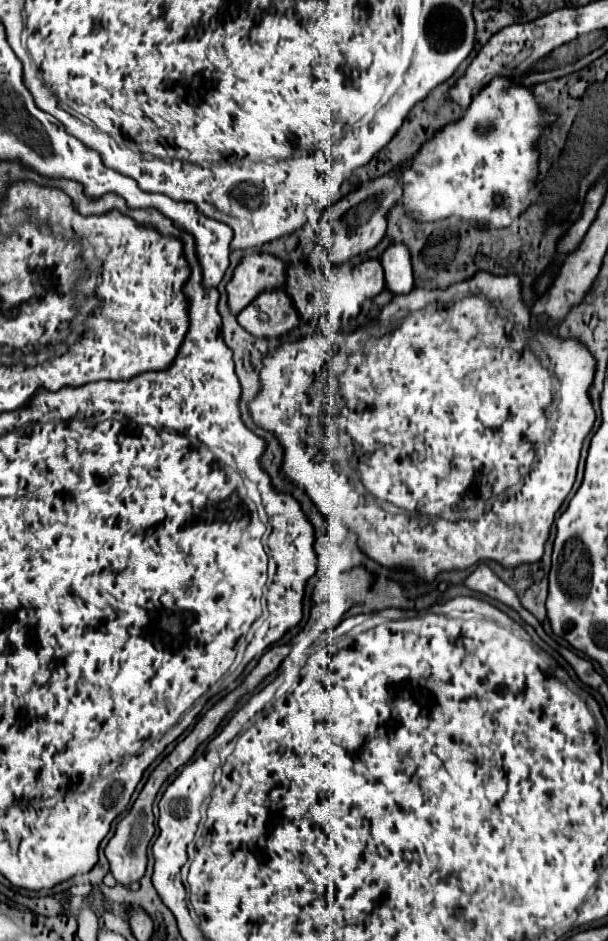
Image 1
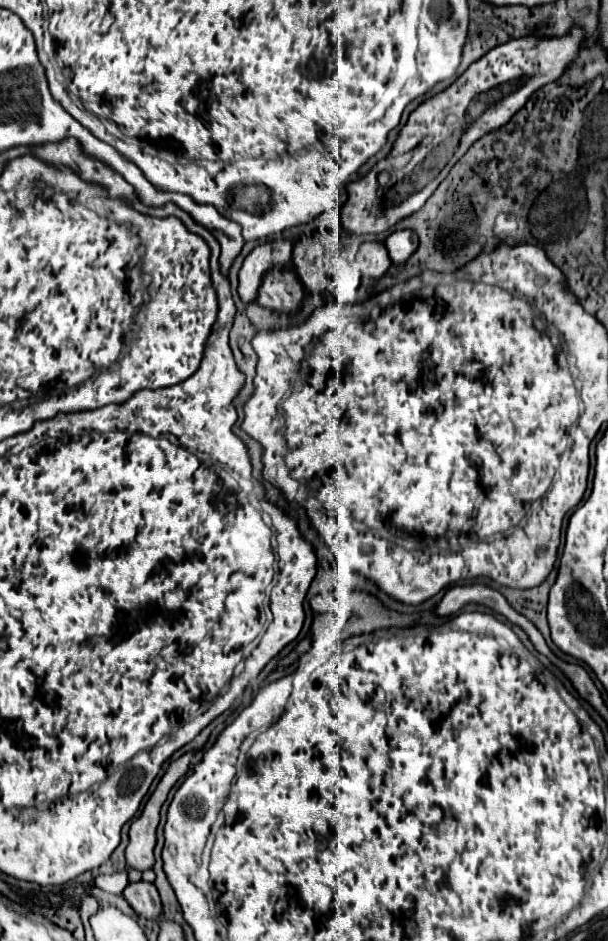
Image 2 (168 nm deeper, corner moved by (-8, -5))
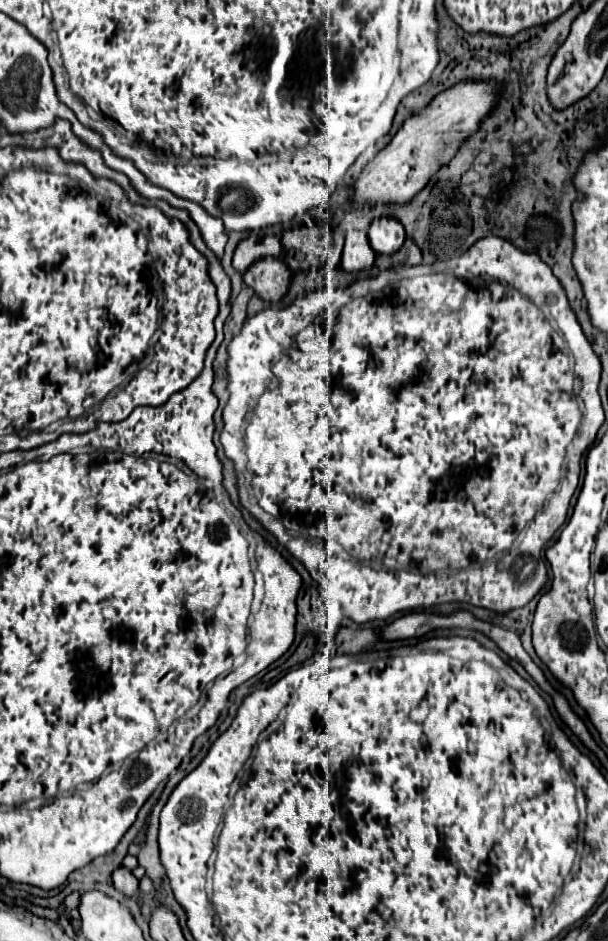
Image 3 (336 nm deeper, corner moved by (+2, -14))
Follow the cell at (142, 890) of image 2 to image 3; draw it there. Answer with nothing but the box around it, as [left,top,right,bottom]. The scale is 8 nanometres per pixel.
[111,866,139,896]

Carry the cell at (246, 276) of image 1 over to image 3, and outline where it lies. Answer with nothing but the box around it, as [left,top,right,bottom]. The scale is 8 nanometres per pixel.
[233,236,281,272]

